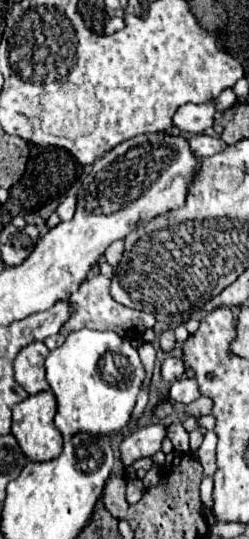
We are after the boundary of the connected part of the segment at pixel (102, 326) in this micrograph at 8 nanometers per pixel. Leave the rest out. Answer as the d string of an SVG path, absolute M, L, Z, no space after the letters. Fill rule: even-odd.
M89 273L89 275L87 275L87 279L85 279L85 283L79 287L79 291L69 297L69 301L75 305L75 313L73 313L71 319L61 327L59 335L53 335L53 337L47 337L47 339L45 339L45 345L47 345L49 349L59 347L59 345L67 339L67 335L69 335L71 331L79 331L79 329L83 329L83 327L95 329L95 331L115 331L115 333L121 335L123 339L139 339L139 337L145 333L145 329L153 327L153 315L143 313L143 311L135 311L135 309L129 309L129 307L117 303L117 301L111 297L111 293L109 293L109 283L111 283L111 281L109 281L107 277L103 277L101 273L97 273L97 275L95 275L95 273Z

